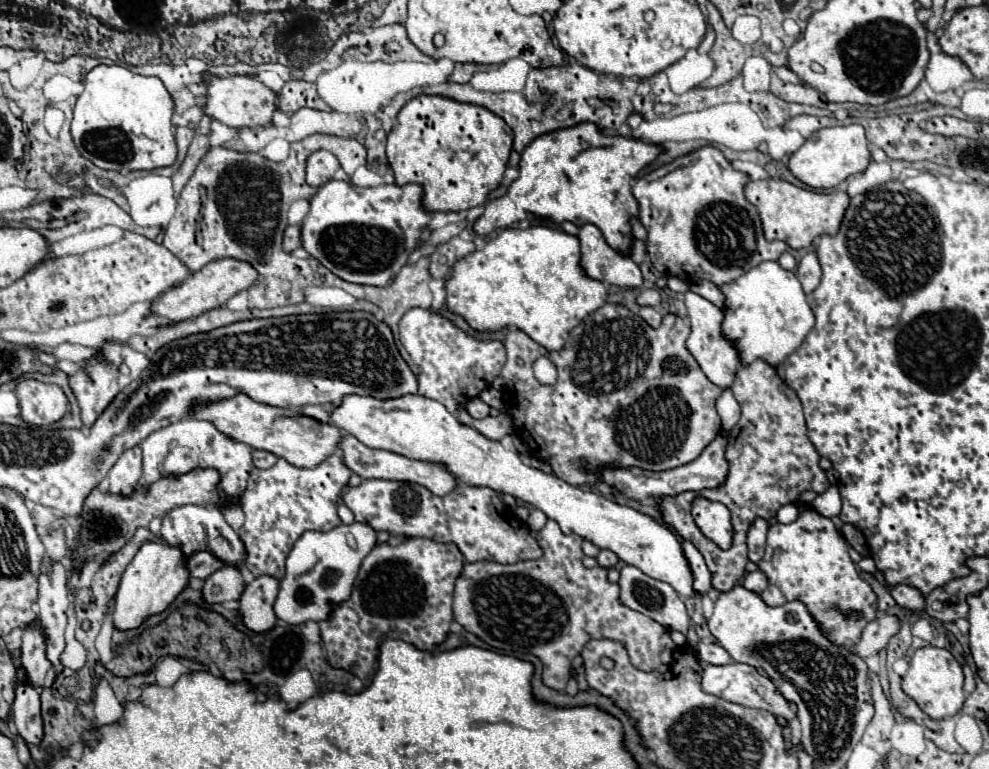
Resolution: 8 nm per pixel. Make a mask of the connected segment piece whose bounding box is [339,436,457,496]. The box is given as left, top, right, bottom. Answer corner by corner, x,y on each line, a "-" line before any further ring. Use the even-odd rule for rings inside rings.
343,436
339,442
339,448
343,452
343,462
345,466
359,474
361,478
369,480
369,478
379,478
379,480
401,480
401,482
417,482
421,486
425,486
427,490
431,490
437,496
445,496
447,492
451,492
457,484
457,480
441,466
441,464
431,464
431,462
419,462
419,460
411,460
405,456
399,456
395,452
387,452
387,450
373,450
367,448
363,442
359,442
353,436

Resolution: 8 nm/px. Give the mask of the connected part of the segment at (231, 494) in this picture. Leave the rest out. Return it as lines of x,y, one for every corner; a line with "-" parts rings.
183,418
161,430
155,430
141,442
143,450
143,488
149,488
163,476
181,476
197,468
213,468
219,472
217,490
221,494
221,506
231,498
239,500
245,492
251,470
255,468
251,448
221,434
213,424
195,418

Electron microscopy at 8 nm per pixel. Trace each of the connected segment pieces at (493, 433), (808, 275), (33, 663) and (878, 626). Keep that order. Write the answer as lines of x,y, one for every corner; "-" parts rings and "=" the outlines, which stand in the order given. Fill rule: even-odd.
459,410
459,422
463,422
465,426
471,426
475,428
477,432
481,432
485,438
489,440
501,440
505,436
509,436
511,432
515,432
515,426
513,426
513,418
509,412
501,412
497,418
493,416
487,416
483,420
475,420
471,418
471,414
467,410
=
809,252
807,256
803,256
803,260
797,266
797,278
799,278
805,294
813,292
819,286
819,282
821,282
821,266
817,262
815,252
=
25,628
23,630
23,646
21,660
25,666
25,674
33,688
43,688
47,670
51,670
51,662
45,658
45,636
39,630
=
879,614
879,618
875,618
871,624
865,626
859,644
853,648
853,654
861,656
863,660
869,656
877,656
887,646
889,638
897,632
899,632
899,620
895,616

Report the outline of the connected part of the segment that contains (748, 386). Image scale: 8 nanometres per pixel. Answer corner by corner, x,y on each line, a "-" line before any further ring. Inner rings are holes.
757,360
749,366
737,370
735,382
731,386
735,400
741,406
741,418
727,434
725,460
729,462
729,474
719,488
701,490
701,492
681,492
677,496
661,496
659,510
663,520
683,538
695,544
703,554
707,568
711,572
713,588
719,592
733,590
739,580
745,576
745,566
749,562
747,554
747,532
757,518
773,518
777,510
785,504
797,500
805,490
825,492
829,488
827,476
819,466
819,454
807,436
807,424
803,416
803,406
797,394
777,376
777,372
-
697,496
703,496
713,502
721,502
731,512
733,522
733,544
729,550
721,550
715,542
705,538
691,516
691,506

